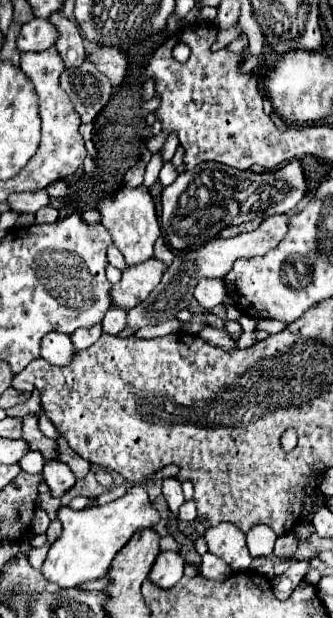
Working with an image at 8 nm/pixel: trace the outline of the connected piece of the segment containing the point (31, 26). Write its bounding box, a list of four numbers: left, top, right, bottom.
[17,19,59,51]

